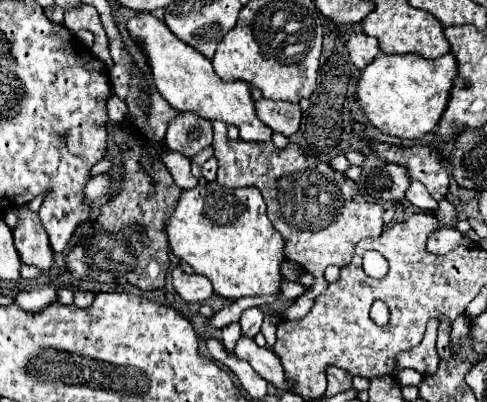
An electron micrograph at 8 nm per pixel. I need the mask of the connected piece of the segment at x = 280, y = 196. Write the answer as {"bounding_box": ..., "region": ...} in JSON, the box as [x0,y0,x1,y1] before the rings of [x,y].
{"bounding_box":[212,120,386,320],"region":[[[214,120],[212,126],[214,156],[220,166],[216,180],[228,188],[256,186],[268,206],[270,222],[286,240],[286,256],[306,266],[306,272],[314,274],[316,278],[310,292],[300,296],[282,314],[284,320],[296,320],[296,316],[304,316],[310,310],[312,300],[328,288],[324,270],[328,266],[344,268],[344,264],[350,264],[352,252],[362,238],[376,238],[382,234],[382,216],[386,210],[380,204],[364,202],[364,196],[358,192],[354,180],[306,154],[296,144],[288,144],[284,150],[280,150],[272,142],[256,144],[244,140],[228,140],[228,126],[224,122]]]}

